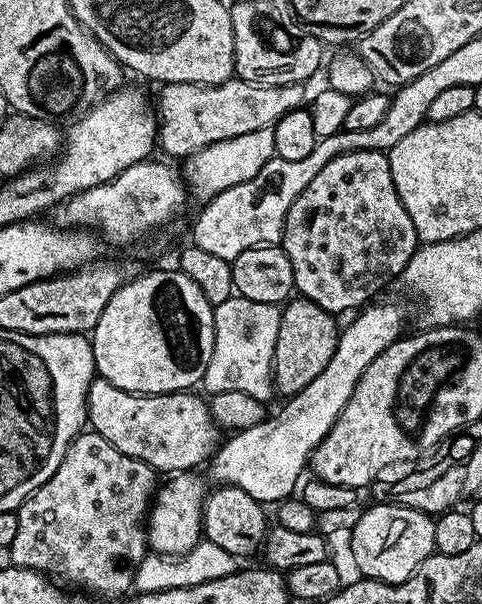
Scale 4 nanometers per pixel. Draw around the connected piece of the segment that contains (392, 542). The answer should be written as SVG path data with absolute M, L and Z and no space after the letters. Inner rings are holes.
M373 502L370 503L370 508L367 507L362 511L359 522L355 522L353 531L348 533L347 540L349 540L349 548L353 551L353 564L358 568L362 577L371 580L381 580L384 584L402 584L407 578L411 578L411 574L420 566L423 561L429 556L434 555L435 552L435 526L433 525L434 517L428 512L421 512L417 508L408 508L402 504L390 504L388 502Z

